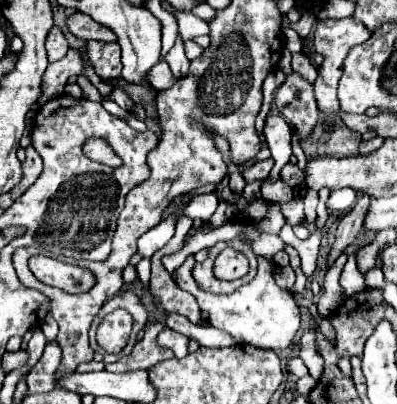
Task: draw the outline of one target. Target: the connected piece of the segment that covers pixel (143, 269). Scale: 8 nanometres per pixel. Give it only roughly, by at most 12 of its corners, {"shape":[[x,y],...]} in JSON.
{"shape":[[141,258],[135,266],[143,286],[149,286],[151,258]]}

